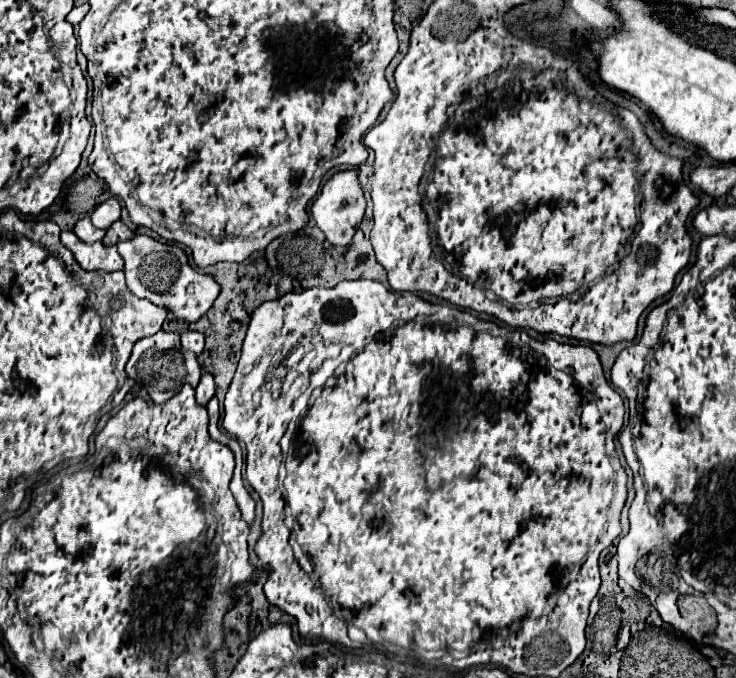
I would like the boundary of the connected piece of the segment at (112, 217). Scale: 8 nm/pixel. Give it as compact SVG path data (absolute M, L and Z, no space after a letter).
M108 198L100 206L96 206L96 210L92 212L90 218L96 228L106 230L112 222L116 222L120 218L120 202L116 198Z

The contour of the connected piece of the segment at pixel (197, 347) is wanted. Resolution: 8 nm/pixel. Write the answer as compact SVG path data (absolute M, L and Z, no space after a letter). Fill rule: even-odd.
M186 330L182 332L182 348L190 350L194 354L200 354L204 348L204 334L194 332L194 330Z

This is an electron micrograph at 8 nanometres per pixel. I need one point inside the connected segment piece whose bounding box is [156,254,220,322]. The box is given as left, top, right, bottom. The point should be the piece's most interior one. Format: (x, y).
(189, 298)

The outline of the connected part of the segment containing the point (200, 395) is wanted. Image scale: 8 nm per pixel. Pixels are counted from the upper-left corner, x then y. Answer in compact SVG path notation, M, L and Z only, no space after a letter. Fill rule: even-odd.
M204 372L200 382L198 382L198 386L196 386L196 402L200 406L206 406L212 396L214 396L214 376Z

